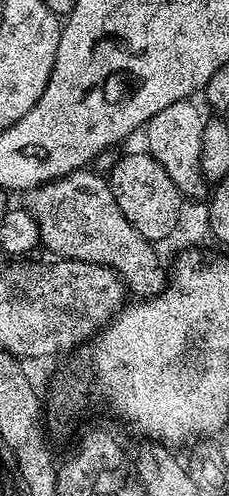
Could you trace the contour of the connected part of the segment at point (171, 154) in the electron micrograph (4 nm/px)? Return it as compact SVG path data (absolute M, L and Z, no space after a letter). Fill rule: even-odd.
M190 99L172 103L164 107L164 111L156 111L156 115L152 115L152 119L144 126L145 152L154 157L156 163L164 167L164 171L168 171L168 179L176 183L176 187L186 199L202 196L205 198L208 193L208 182L202 176L200 167L200 139L204 135L206 121L201 111L193 105L194 103Z

